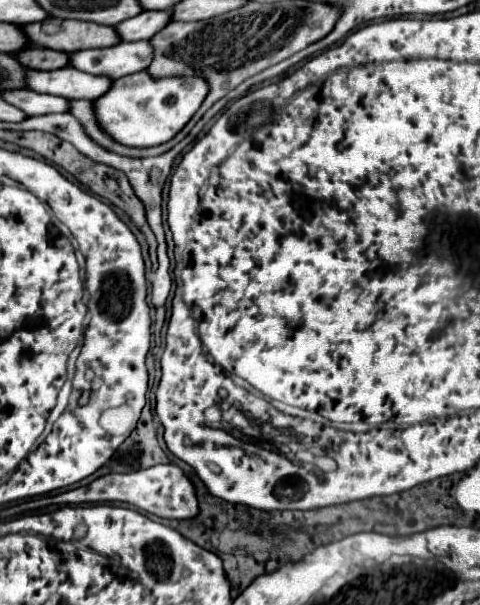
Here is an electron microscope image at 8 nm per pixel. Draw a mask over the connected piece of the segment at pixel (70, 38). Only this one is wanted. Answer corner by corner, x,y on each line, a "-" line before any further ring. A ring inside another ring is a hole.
45,19
39,23
23,25
31,45
57,49
63,53
75,53
81,49
111,47
119,43
119,37
113,27
103,27
97,23
83,23
71,19

